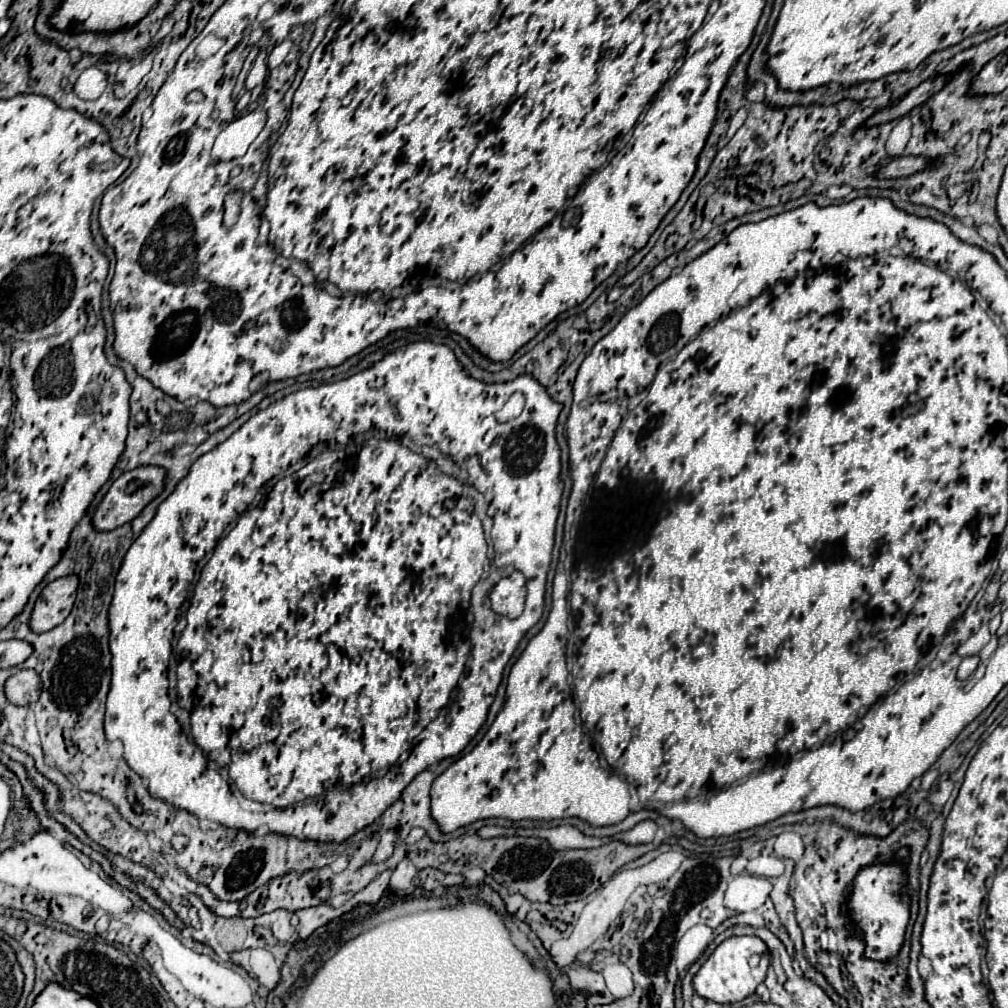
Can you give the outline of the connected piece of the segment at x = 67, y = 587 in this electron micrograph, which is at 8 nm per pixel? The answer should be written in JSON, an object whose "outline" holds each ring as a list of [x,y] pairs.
{"outline":[[[62,577],[44,587],[30,615],[32,633],[44,633],[56,627],[70,613],[78,589],[78,577]]]}

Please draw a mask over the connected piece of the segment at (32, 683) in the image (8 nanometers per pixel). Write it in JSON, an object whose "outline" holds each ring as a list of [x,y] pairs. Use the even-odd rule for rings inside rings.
{"outline":[[[20,669],[6,679],[4,693],[12,705],[32,705],[34,701],[38,701],[40,687],[42,685],[38,681],[38,673],[34,673],[32,669]]]}

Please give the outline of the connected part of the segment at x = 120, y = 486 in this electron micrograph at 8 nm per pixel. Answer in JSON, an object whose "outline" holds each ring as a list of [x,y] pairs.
{"outline":[[[138,467],[132,471],[122,473],[108,489],[108,493],[104,495],[102,503],[96,507],[94,515],[92,515],[92,525],[96,531],[112,531],[128,521],[132,521],[134,517],[138,517],[138,513],[164,489],[164,469],[162,467]]]}

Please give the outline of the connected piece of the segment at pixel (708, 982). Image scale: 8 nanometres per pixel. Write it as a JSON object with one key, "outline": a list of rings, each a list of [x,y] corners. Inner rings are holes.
{"outline":[[[730,937],[726,941],[722,941],[714,953],[708,957],[708,961],[700,967],[700,971],[694,977],[694,991],[710,1001],[716,1003],[736,1003],[742,1001],[746,997],[750,997],[756,987],[764,981],[766,977],[766,969],[770,963],[770,955],[768,955],[768,947],[760,937]],[[758,955],[760,963],[756,967],[750,967],[750,957]]]}

